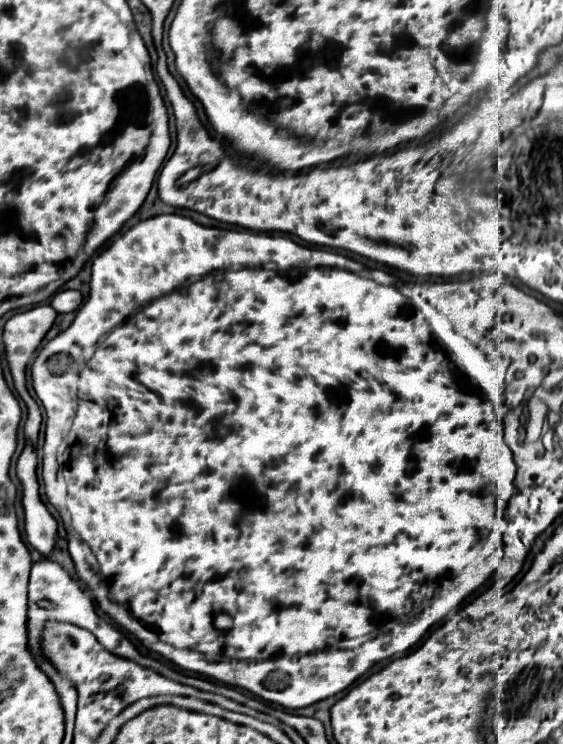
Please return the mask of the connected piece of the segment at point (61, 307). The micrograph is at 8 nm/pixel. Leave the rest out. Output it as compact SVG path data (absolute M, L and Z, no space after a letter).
M62 290L54 296L52 308L56 312L74 312L82 304L82 294L78 290Z

